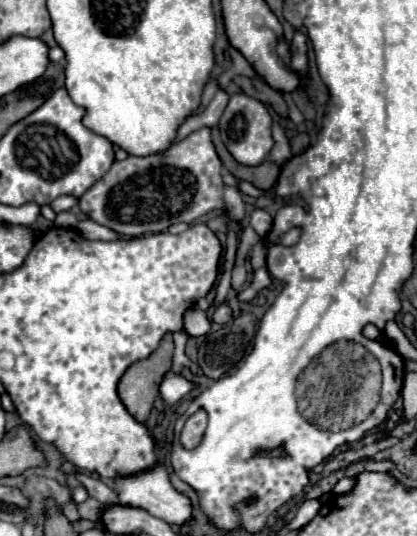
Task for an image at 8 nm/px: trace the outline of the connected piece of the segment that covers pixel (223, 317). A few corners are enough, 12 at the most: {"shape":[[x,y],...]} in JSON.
{"shape":[[218,305],[212,319],[218,325],[232,321],[232,309]]}

